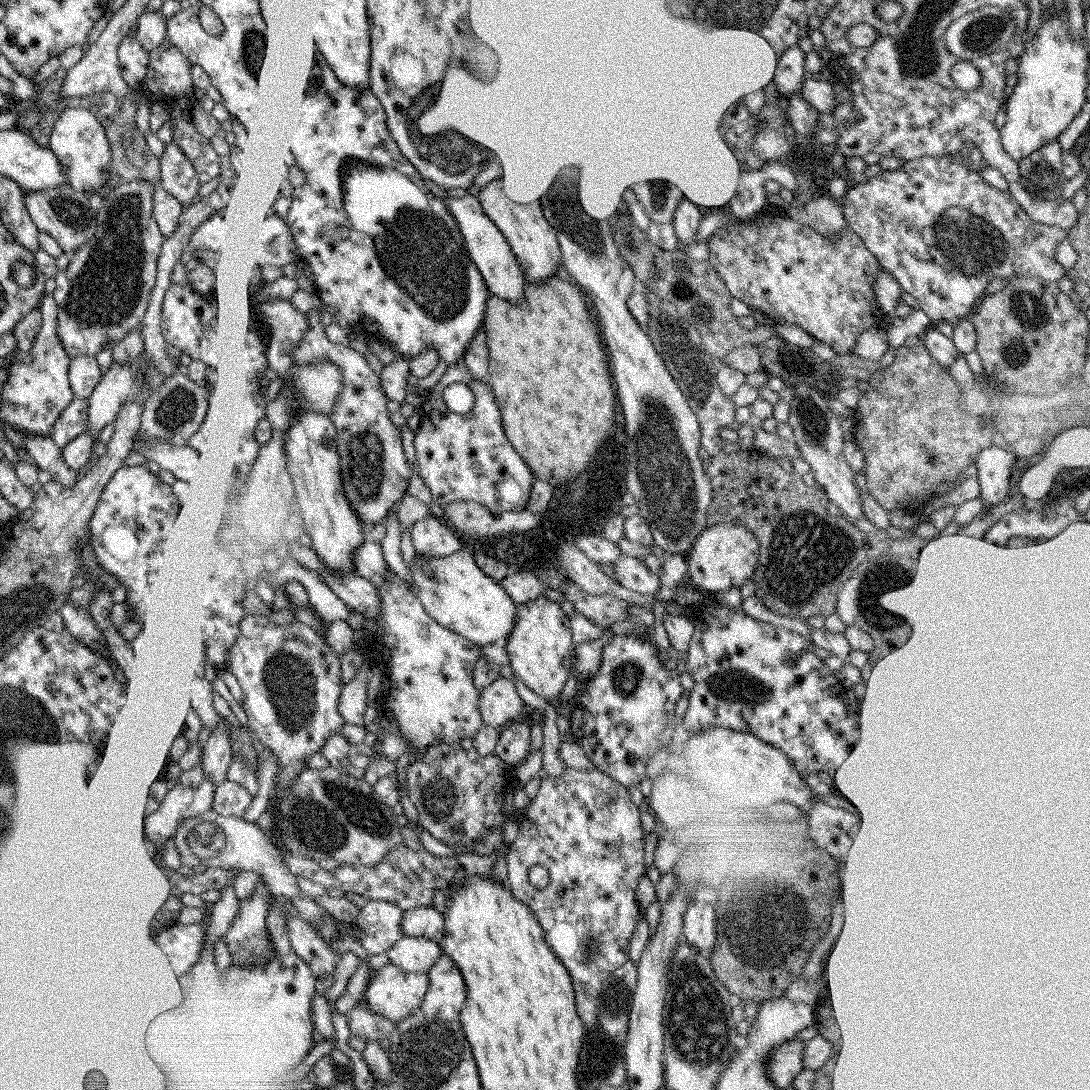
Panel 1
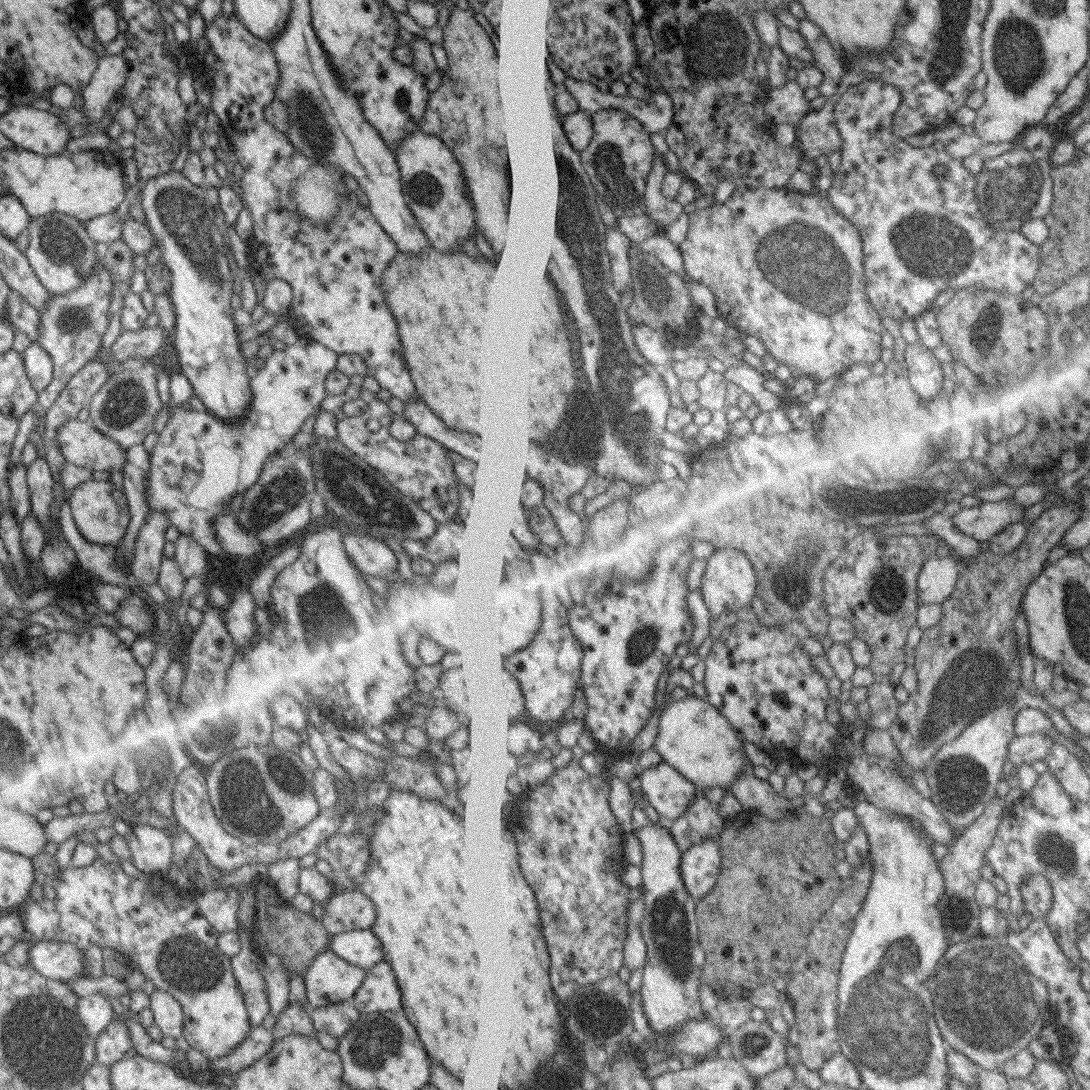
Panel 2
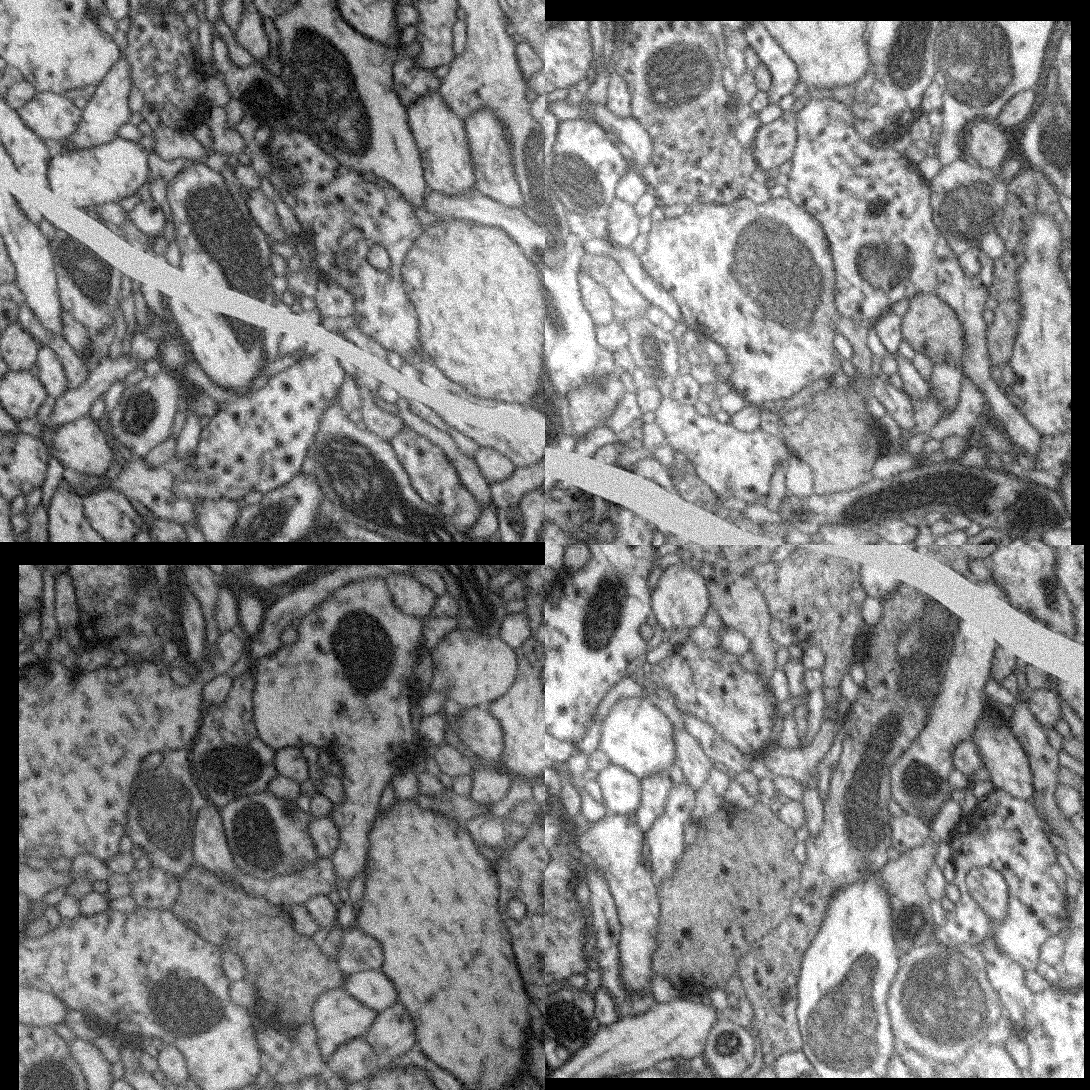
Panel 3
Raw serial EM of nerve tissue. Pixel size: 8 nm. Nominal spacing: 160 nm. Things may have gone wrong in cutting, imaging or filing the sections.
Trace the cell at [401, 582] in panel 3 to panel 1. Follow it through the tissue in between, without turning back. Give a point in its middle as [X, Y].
[432, 538]

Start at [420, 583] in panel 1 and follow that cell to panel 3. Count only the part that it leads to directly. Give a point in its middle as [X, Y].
[476, 671]

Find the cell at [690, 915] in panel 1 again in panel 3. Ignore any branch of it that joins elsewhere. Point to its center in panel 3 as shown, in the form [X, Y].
[665, 839]

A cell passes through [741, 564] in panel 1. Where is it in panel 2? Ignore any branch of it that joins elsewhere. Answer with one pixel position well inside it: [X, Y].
[730, 584]

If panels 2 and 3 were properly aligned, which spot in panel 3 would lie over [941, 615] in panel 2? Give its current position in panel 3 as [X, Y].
[901, 620]

